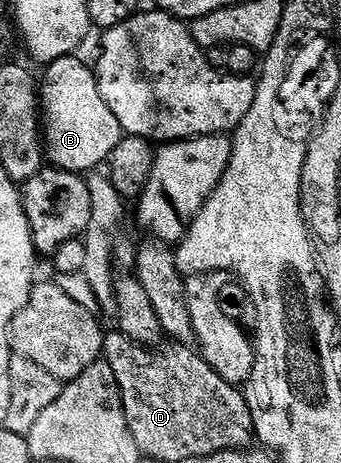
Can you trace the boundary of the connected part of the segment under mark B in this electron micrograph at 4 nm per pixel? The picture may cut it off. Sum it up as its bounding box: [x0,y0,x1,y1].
[38,56,124,174]

